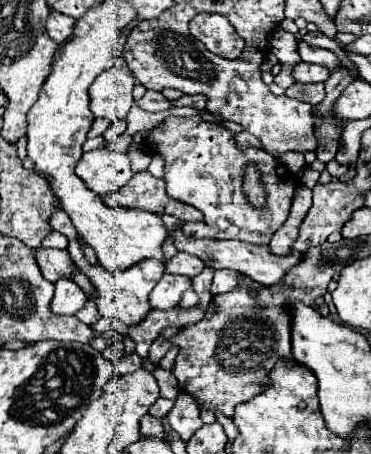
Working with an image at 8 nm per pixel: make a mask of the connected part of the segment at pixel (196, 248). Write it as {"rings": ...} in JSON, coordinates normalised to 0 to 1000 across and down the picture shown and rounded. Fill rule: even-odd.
{"rings":[[[485,502],[474,507],[469,520],[469,537],[485,555],[501,559],[523,559],[534,568],[544,568],[561,586],[577,590],[615,590],[615,595],[636,595],[636,599],[658,599],[663,608],[674,608],[679,617],[717,626],[717,630],[739,630],[755,626],[765,617],[765,608],[776,604],[776,595],[787,595],[798,581],[814,577],[819,559],[787,555],[782,564],[744,564],[728,555],[722,542],[679,542],[679,537],[658,537],[658,533],[636,533],[636,529],[518,529],[491,520]]]}

